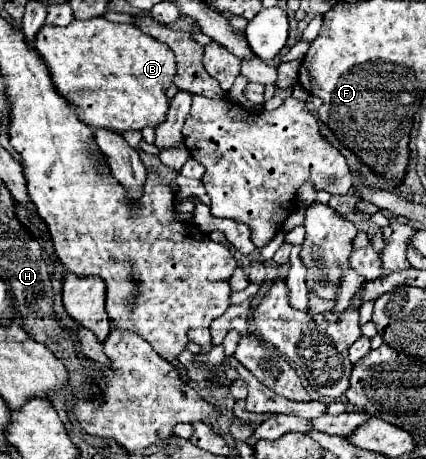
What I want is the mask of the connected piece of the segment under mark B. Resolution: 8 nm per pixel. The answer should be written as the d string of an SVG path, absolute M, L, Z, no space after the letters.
M95 16L89 20L73 20L67 26L45 24L37 32L33 46L41 52L43 60L49 62L49 70L53 76L53 84L61 96L67 96L69 102L79 106L79 118L95 128L107 128L115 132L125 130L143 130L145 126L157 126L165 120L169 100L165 96L167 88L173 84L175 76L175 54L165 48L153 36L143 34L135 24L121 24L111 22L103 16Z

